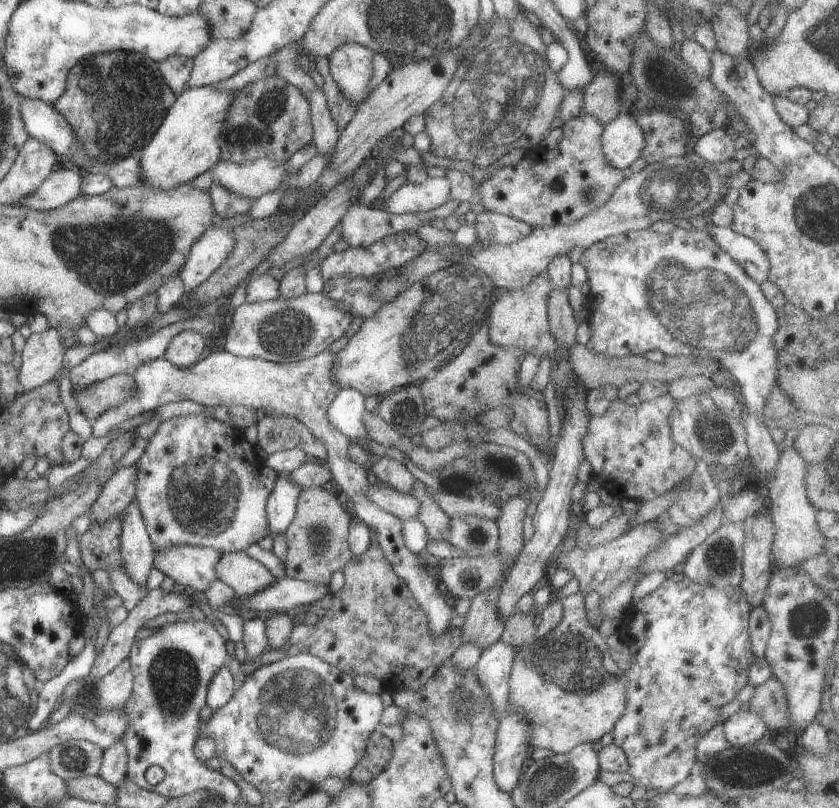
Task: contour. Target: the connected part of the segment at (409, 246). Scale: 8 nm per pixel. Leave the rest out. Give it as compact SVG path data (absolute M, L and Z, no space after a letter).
M415 230L403 231L398 234L387 234L385 238L379 238L375 242L366 245L364 248L347 247L341 252L332 252L318 263L319 274L324 281L337 276L357 276L357 278L367 278L373 274L381 273L393 268L398 268L412 261L419 253L423 252L428 244L419 239Z

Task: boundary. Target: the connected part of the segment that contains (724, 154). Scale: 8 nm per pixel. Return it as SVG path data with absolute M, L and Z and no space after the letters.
M724 126L714 130L710 130L697 138L697 142L693 146L694 153L709 164L717 164L717 162L725 162L733 156L733 141L726 134Z

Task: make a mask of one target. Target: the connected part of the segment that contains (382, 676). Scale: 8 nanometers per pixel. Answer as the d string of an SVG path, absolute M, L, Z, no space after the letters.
M369 528L370 540L367 550L361 556L351 556L343 566L344 585L339 592L332 594L332 604L313 625L305 623L292 626L289 638L281 648L275 650L267 646L257 660L239 663L244 678L264 664L275 662L281 657L299 653L320 657L325 664L333 665L349 676L365 674L373 676L379 684L393 678L397 688L417 690L429 681L435 670L450 658L461 646L461 628L445 628L439 638L429 634L429 624L425 612L400 576L397 576L377 542L375 528Z

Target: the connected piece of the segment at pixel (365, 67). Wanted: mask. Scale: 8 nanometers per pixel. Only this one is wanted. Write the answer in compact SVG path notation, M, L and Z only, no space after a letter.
M351 42L351 44L341 44L327 57L329 72L339 92L351 104L359 105L359 102L363 102L369 96L373 54L374 52L368 48Z

